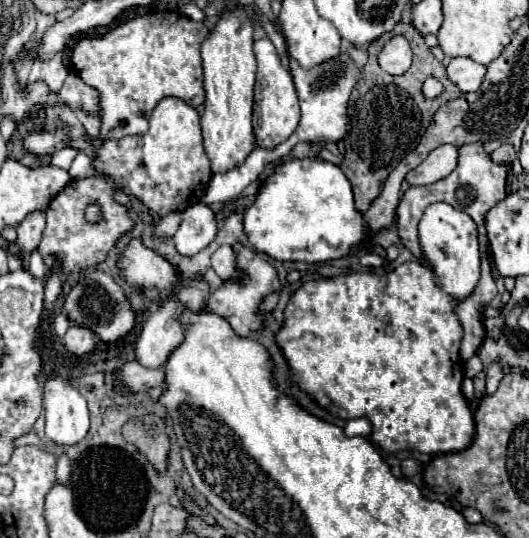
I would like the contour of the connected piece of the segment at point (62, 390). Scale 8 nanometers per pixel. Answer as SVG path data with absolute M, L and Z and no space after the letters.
M61 377L45 383L45 435L57 447L77 445L89 431L89 411L83 395Z

